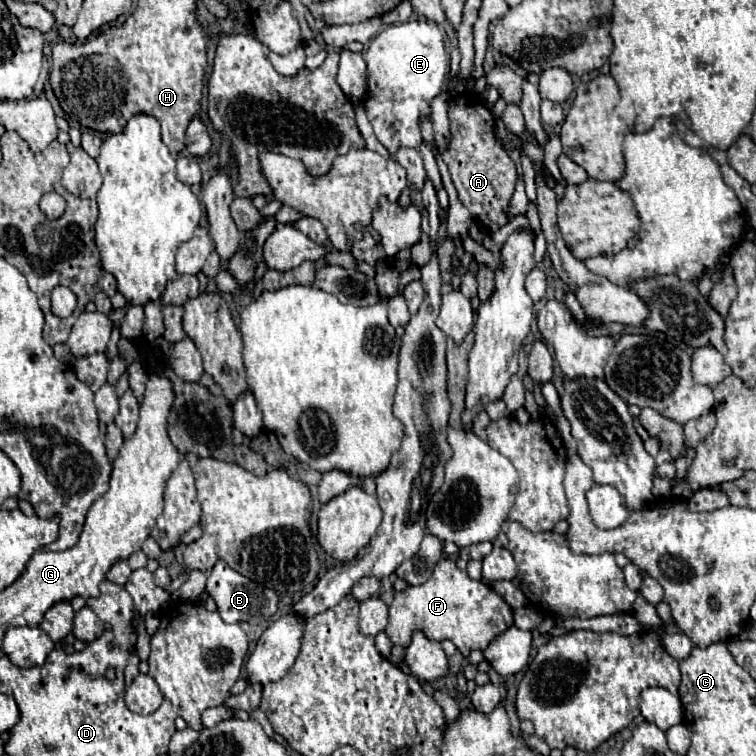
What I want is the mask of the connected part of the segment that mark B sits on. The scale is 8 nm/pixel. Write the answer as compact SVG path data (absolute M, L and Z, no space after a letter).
M219 560L213 570L207 574L207 594L217 602L217 610L225 622L249 622L249 624L263 624L267 622L277 610L277 594L239 572L231 570L225 560Z

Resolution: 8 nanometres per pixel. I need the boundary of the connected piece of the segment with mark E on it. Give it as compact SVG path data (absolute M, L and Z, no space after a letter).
M411 20L403 24L385 26L371 42L365 54L367 60L367 96L365 110L375 130L377 140L389 150L391 156L399 148L419 150L421 120L431 122L431 104L447 82L449 52L445 34L433 20Z

